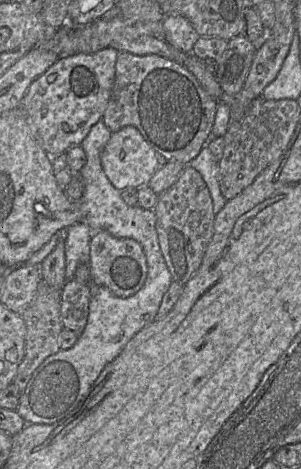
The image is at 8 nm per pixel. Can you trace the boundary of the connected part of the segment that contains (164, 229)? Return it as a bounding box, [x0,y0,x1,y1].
[154,165,214,285]

